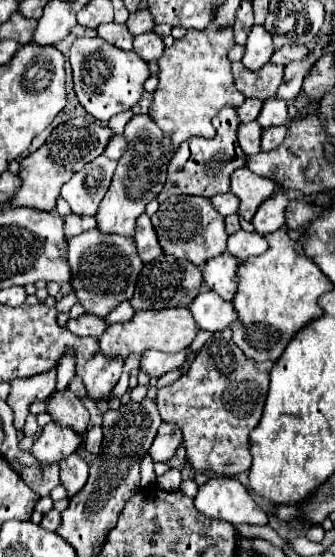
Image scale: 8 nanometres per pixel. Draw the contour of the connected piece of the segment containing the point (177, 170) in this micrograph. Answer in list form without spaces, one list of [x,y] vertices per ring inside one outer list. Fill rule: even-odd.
[[[223,107],[215,119],[213,127],[217,129],[215,137],[211,139],[189,139],[189,143],[183,143],[177,153],[173,155],[169,169],[167,169],[167,181],[157,197],[159,201],[165,201],[171,195],[199,195],[199,197],[213,197],[217,193],[229,191],[229,177],[235,169],[245,167],[247,155],[241,151],[237,143],[237,127],[239,119],[235,113],[235,107]]]

